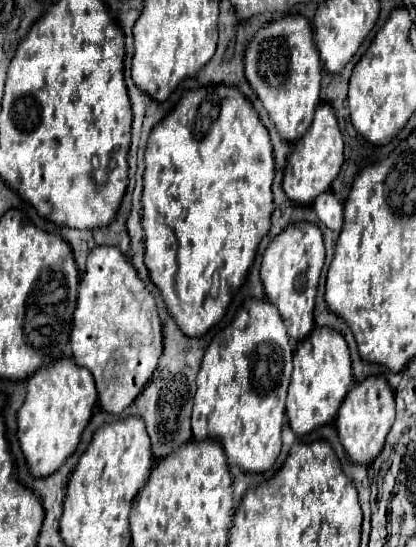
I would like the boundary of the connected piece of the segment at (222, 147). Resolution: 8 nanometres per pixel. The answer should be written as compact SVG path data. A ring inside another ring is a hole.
M213 85L213 87L203 87L203 89L193 89L193 91L187 91L187 93L185 93L185 97L183 97L183 99L181 99L181 101L179 101L179 103L177 103L177 107L175 107L175 109L173 109L173 111L171 111L171 113L169 113L169 115L167 115L167 117L165 117L165 119L163 119L163 121L161 121L161 123L159 123L159 125L157 125L157 127L155 127L155 129L153 129L153 133L151 133L151 137L149 137L149 143L147 143L147 149L145 149L145 173L143 173L143 183L145 183L145 187L143 187L143 231L145 231L145 255L143 255L143 257L145 257L145 265L147 265L147 271L149 271L149 277L151 277L151 281L153 281L153 285L155 285L155 287L157 287L157 289L159 289L159 291L161 291L161 297L163 297L163 301L165 301L165 307L167 307L167 311L169 311L169 313L171 313L171 317L173 317L173 319L175 319L175 323L177 323L177 325L179 325L179 329L181 329L181 331L183 331L183 333L185 333L185 335L191 335L191 337L203 337L203 335L205 335L205 333L207 333L207 331L209 331L209 329L211 329L211 327L213 327L213 325L215 325L215 323L217 323L217 321L221 321L221 319L223 319L223 315L225 315L225 311L227 311L227 305L229 305L229 297L231 297L231 295L233 295L233 293L235 293L235 289L239 289L239 287L241 287L241 283L243 283L243 281L245 281L245 275L247 275L247 271L249 271L249 267L251 267L251 265L253 265L253 261L255 261L255 253L257 253L257 247L259 247L259 243L261 243L261 239L263 239L263 237L265 237L265 235L267 235L267 231L269 231L269 229L271 229L271 213L273 213L273 209L275 209L275 203L273 203L273 193L271 193L271 183L273 183L273 163L275 163L275 159L273 159L273 149L271 149L271 143L269 143L269 133L267 133L267 129L265 129L265 125L263 125L263 123L261 123L261 121L259 121L259 115L257 115L257 111L255 111L255 109L253 109L253 105L251 105L251 103L249 103L249 101L247 101L247 99L245 99L245 95L243 95L243 93L241 93L241 91L239 91L239 89L237 89L237 87L225 87L225 85ZM223 267L225 267L225 281L227 281L227 285L229 285L229 287L233 287L233 293L231 293L231 289L223 289L223 293L221 293L221 295L219 295L219 297L217 297L217 299L213 299L213 297L209 297L209 289L211 289L211 277L213 277L213 273L215 273L215 271L219 271L219 269L223 269Z

